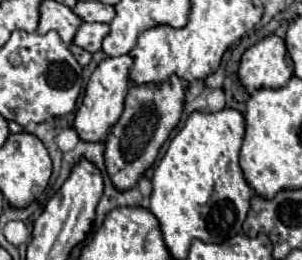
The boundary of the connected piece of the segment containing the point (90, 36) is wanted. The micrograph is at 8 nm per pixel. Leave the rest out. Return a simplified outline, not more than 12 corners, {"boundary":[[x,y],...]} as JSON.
{"boundary":[[83,23],[73,39],[89,53],[101,51],[107,23]]}

